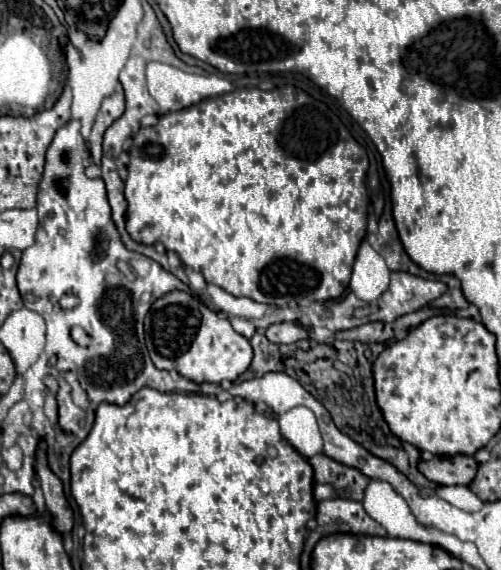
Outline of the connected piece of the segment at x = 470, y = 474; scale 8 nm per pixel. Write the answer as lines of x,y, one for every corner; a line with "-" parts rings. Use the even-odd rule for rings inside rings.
453,456
453,458
433,458
421,462
419,470
441,486
469,486
477,474
479,462
473,456

